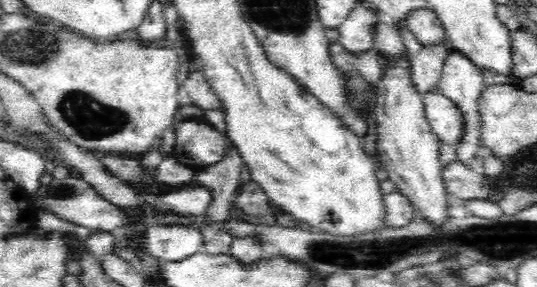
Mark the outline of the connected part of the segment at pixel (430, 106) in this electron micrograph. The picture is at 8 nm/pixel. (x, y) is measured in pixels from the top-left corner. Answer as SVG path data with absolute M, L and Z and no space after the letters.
M430 91L422 95L425 118L432 131L446 145L458 145L466 137L466 116L458 104L444 94Z

